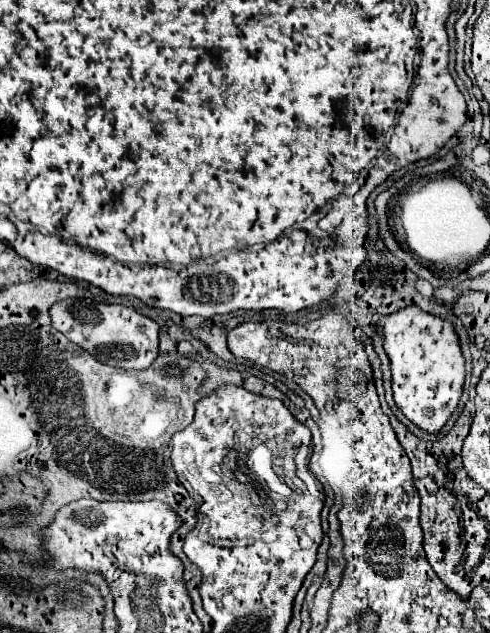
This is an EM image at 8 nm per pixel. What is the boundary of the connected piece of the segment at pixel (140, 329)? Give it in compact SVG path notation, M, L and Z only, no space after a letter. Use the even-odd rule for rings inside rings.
M63 299L51 309L51 325L71 343L93 355L97 361L121 369L147 369L159 351L159 325L125 305L105 305L87 299Z

